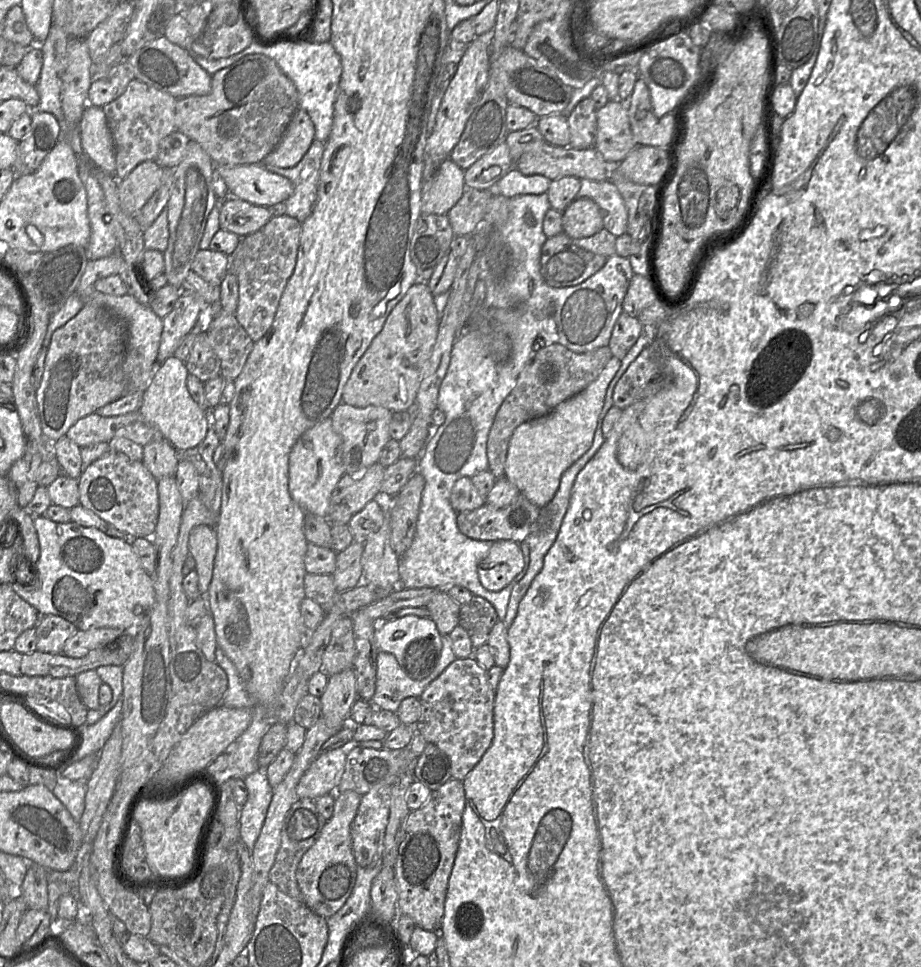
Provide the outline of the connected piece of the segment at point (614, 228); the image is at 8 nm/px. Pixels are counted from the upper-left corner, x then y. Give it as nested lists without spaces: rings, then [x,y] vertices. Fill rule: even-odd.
[[[580,180],[581,187],[577,198],[588,197],[597,203],[604,228],[610,233],[616,237],[627,233],[627,207],[616,185],[610,180]]]

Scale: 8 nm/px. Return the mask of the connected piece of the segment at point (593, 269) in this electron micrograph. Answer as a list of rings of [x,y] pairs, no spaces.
[[[564,232],[548,238],[541,250],[540,272],[555,288],[576,286],[598,272],[607,257],[575,245]]]

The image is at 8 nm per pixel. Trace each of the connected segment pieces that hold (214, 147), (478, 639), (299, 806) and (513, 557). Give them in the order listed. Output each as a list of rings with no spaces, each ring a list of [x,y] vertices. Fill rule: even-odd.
[[[263,54],[244,56],[211,78],[209,94],[177,98],[176,129],[199,143],[214,164],[263,162],[299,108],[296,86],[273,59]]]
[[[474,595],[468,603],[460,605],[459,626],[467,631],[474,650],[487,644],[498,620],[493,605],[480,596]]]
[[[301,798],[294,803],[284,820],[281,830],[281,845],[269,872],[269,880],[274,883],[279,890],[295,900],[303,902],[303,895],[296,879],[297,867],[303,855],[320,837],[326,821],[327,820],[318,811],[314,800],[309,798]]]
[[[497,540],[478,564],[481,585],[489,591],[505,588],[522,571],[524,557],[520,545],[512,540]]]

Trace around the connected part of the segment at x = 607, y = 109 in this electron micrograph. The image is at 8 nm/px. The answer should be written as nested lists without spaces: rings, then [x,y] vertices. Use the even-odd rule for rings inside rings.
[[[609,100],[597,110],[594,147],[608,163],[620,163],[635,148],[628,110],[623,101]]]

